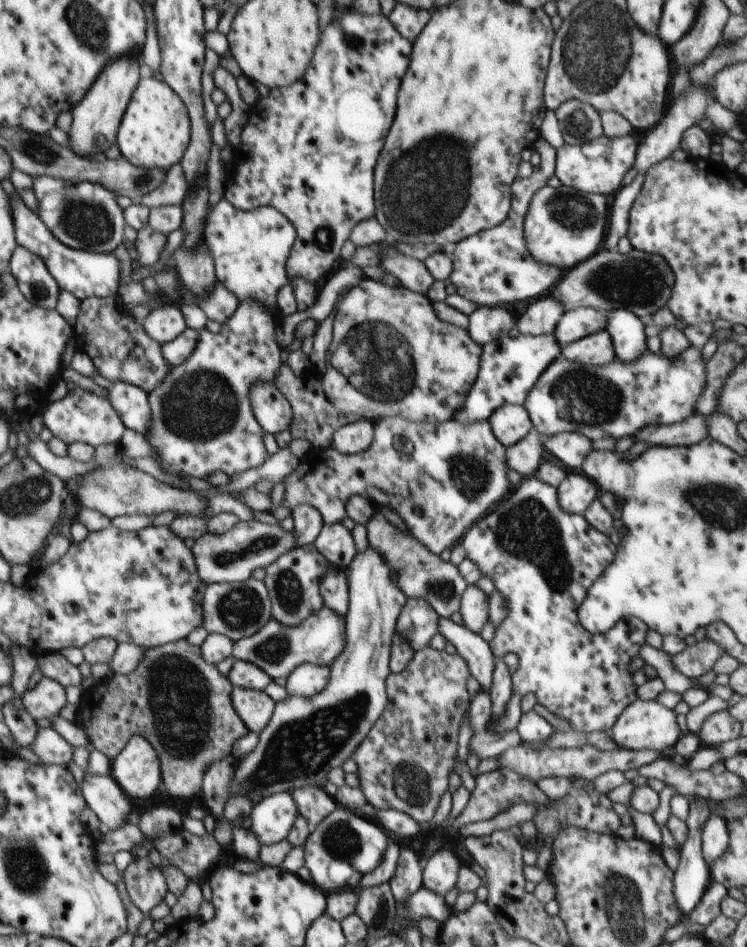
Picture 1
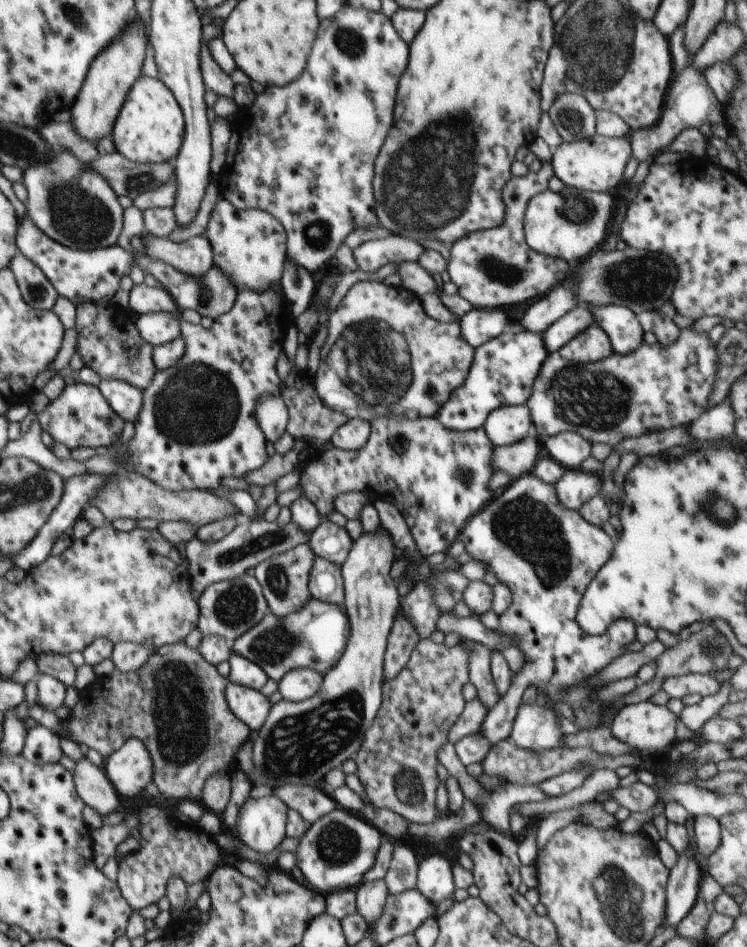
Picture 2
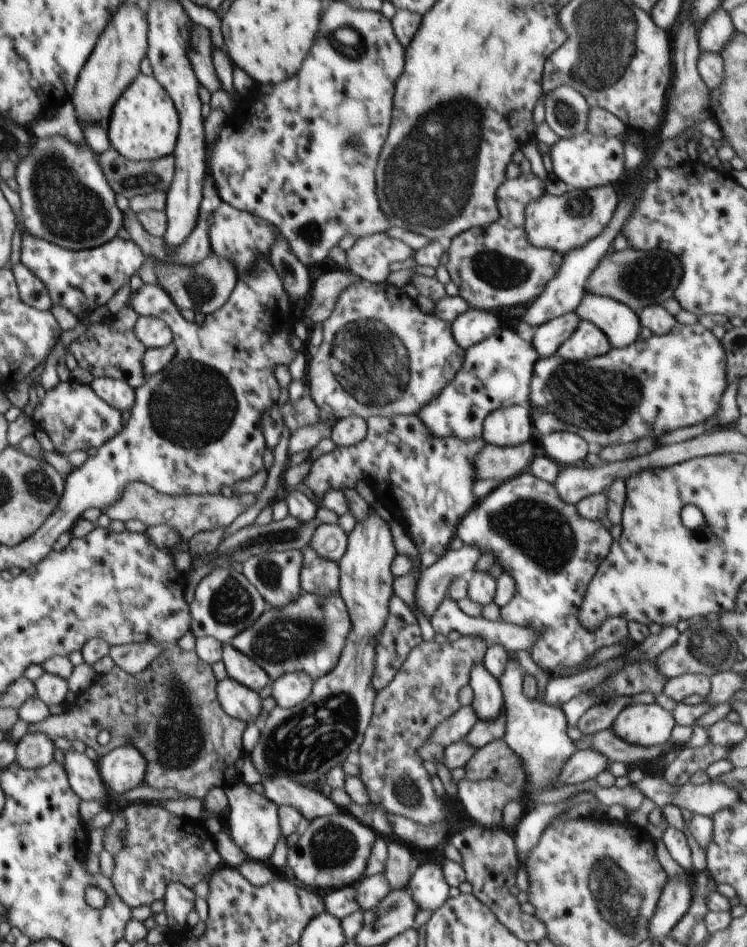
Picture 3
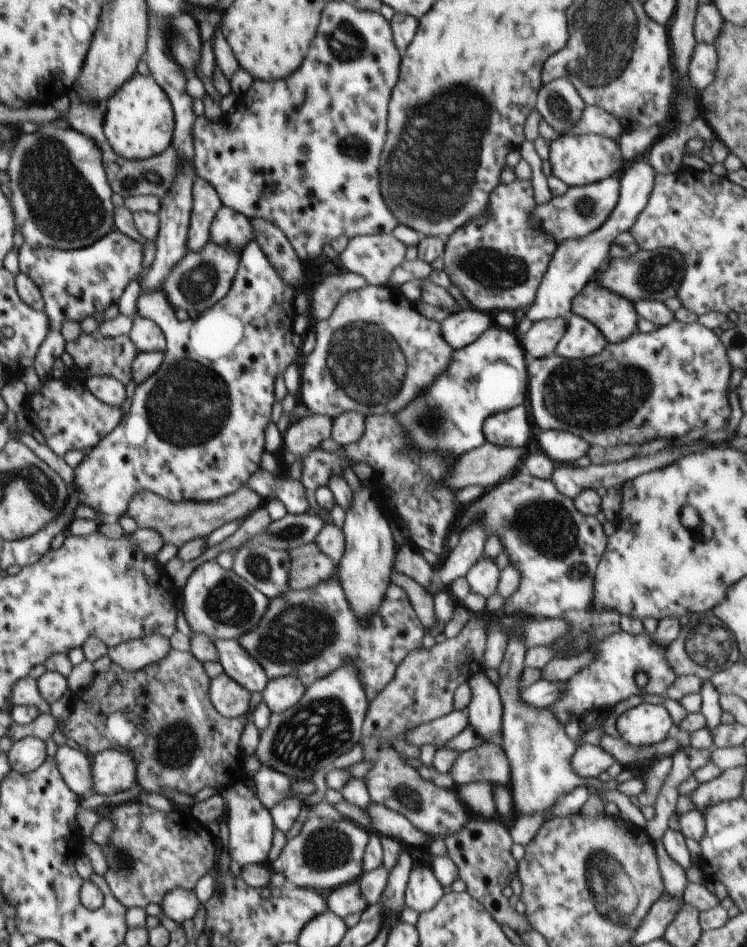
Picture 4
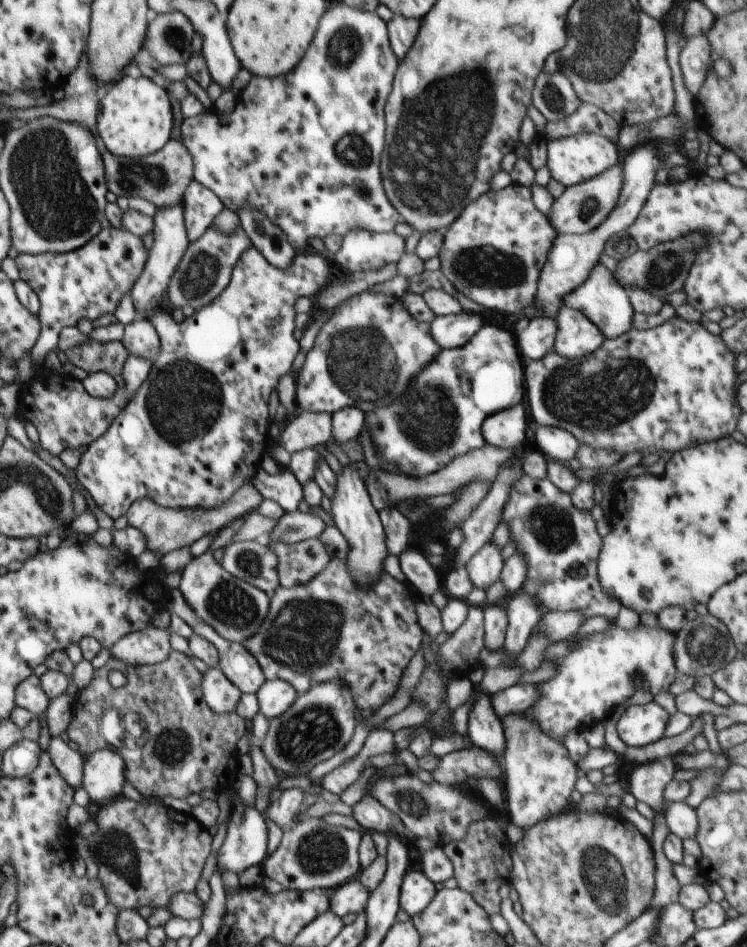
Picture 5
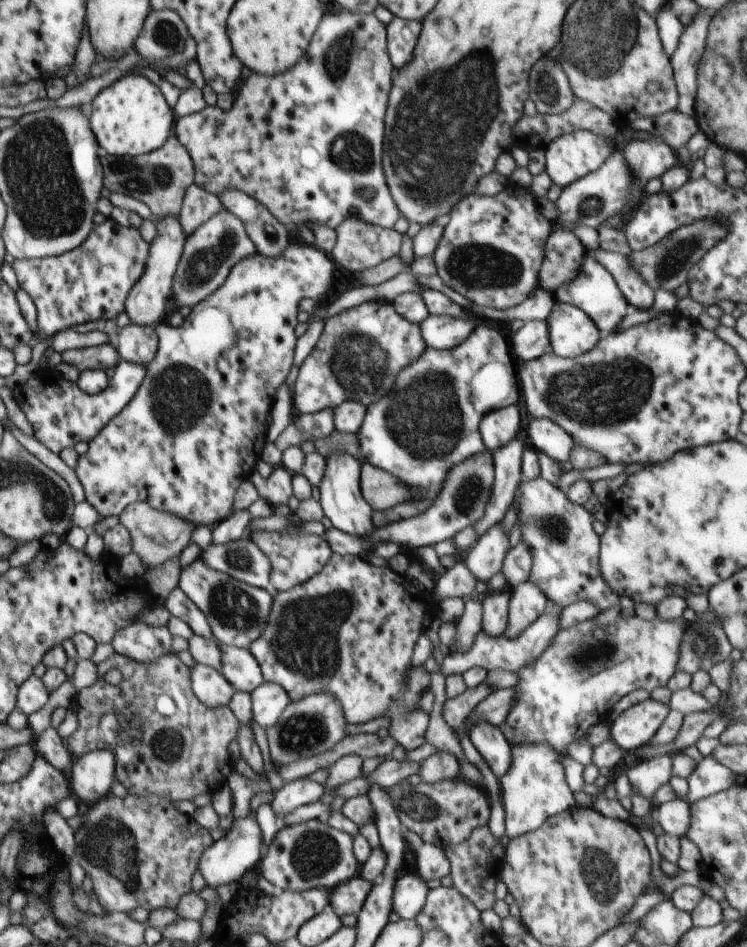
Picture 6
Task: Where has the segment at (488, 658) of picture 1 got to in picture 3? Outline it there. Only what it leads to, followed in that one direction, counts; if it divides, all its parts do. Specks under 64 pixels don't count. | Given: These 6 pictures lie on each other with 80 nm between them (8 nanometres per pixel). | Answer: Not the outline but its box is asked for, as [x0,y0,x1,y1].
[469,660,505,720]

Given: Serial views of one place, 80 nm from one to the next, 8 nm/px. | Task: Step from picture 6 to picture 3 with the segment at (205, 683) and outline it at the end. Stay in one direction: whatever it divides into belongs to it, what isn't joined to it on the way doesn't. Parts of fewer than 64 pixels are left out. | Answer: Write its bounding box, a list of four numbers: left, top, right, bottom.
[216,677,263,724]

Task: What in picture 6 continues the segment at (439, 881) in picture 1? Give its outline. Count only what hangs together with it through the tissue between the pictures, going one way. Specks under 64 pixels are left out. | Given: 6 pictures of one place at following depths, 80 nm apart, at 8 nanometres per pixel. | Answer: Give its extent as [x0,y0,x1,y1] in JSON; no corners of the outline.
[393,871,429,919]

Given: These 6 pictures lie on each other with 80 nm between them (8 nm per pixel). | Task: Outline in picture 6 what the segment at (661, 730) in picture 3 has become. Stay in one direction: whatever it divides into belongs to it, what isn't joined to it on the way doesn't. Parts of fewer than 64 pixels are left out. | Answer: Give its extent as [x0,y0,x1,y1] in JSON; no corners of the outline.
[611,698,669,753]

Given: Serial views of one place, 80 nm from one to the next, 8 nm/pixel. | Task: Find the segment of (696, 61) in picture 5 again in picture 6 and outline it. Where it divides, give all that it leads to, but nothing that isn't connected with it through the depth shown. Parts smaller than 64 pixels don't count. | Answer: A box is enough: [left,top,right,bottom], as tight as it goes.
[670,10,713,116]

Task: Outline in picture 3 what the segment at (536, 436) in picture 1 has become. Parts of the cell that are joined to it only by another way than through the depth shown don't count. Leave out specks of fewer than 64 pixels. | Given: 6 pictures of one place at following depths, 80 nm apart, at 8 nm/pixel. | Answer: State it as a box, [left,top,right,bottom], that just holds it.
[475,440,534,483]

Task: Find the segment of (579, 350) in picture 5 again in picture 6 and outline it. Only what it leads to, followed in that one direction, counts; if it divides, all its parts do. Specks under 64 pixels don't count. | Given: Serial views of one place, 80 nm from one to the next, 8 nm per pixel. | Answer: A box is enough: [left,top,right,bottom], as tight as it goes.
[549,301,602,358]

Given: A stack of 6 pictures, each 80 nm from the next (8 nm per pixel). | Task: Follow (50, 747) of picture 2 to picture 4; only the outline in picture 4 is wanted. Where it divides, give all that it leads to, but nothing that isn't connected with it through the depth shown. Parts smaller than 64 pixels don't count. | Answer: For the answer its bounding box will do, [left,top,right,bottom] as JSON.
[7,737,46,773]

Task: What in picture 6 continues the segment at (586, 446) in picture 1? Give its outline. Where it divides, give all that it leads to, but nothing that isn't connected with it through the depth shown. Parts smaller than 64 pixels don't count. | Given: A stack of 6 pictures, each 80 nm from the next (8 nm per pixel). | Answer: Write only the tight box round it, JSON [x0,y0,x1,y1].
[528,419,575,463]

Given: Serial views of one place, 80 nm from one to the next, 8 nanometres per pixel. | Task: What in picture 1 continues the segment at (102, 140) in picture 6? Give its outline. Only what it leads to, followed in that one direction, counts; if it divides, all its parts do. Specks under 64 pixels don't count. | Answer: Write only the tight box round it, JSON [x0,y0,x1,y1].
[116,77,191,171]

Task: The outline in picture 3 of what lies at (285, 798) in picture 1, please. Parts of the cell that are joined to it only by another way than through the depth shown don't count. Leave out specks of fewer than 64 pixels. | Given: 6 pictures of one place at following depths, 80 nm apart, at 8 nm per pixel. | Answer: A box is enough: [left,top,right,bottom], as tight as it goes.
[223,782,283,862]

